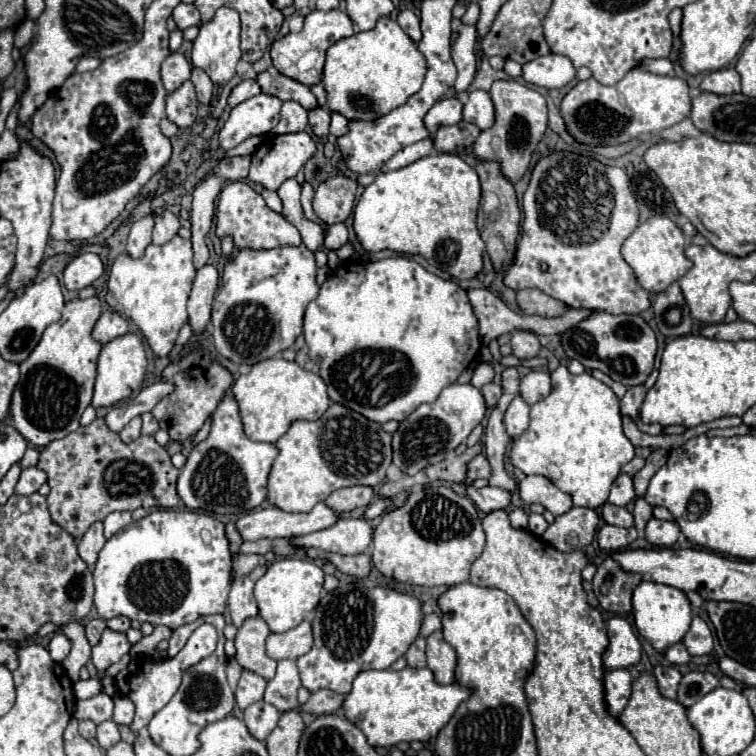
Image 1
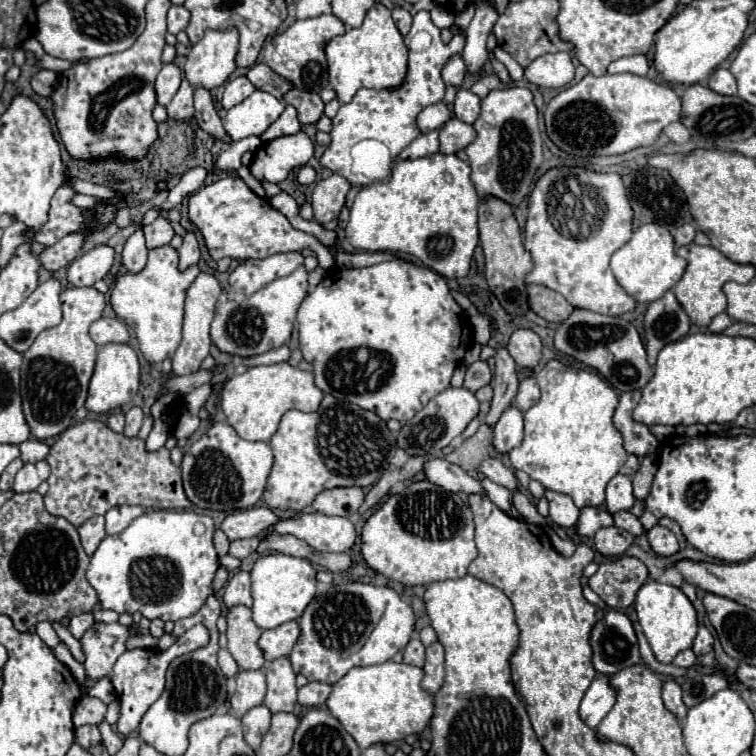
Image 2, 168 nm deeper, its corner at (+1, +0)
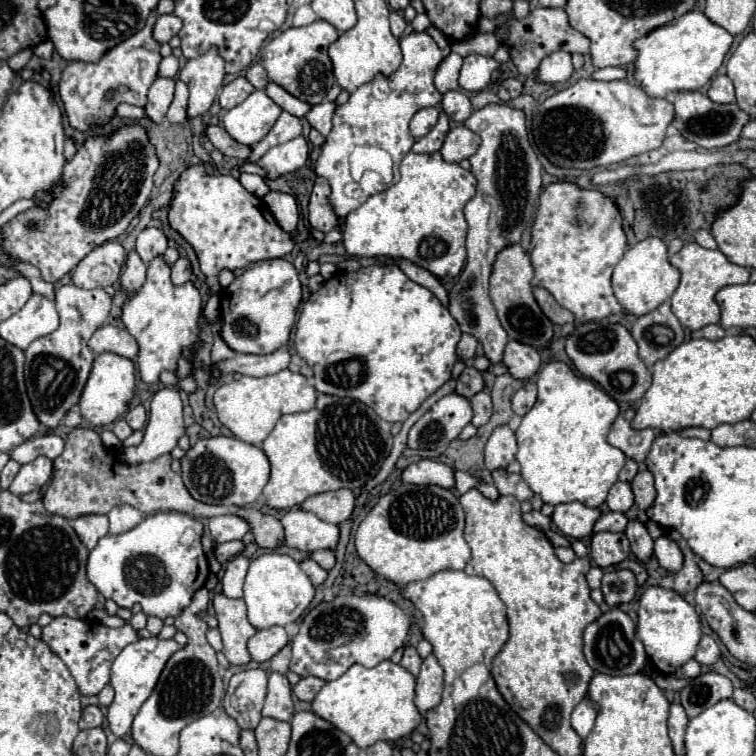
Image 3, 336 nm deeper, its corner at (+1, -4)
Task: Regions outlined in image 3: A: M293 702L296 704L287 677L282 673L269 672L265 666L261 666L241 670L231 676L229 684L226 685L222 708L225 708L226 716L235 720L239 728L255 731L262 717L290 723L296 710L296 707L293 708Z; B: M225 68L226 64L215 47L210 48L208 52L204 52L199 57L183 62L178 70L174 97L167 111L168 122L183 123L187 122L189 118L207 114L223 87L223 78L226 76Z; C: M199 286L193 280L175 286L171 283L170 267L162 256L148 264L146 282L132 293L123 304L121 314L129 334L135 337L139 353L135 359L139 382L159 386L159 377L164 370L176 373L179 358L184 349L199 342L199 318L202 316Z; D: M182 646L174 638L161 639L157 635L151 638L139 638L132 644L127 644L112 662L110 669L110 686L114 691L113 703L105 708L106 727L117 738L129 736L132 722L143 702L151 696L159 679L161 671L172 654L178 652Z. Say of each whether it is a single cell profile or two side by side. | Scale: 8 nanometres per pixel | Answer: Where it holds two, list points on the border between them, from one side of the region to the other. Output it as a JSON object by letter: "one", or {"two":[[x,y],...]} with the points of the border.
{"A":{"two":[[269,672],[267,674],[266,695],[261,709],[262,716]]},"B":{"two":[[177,79],[180,79],[187,87],[187,119]]},"C":"one","D":"one"}

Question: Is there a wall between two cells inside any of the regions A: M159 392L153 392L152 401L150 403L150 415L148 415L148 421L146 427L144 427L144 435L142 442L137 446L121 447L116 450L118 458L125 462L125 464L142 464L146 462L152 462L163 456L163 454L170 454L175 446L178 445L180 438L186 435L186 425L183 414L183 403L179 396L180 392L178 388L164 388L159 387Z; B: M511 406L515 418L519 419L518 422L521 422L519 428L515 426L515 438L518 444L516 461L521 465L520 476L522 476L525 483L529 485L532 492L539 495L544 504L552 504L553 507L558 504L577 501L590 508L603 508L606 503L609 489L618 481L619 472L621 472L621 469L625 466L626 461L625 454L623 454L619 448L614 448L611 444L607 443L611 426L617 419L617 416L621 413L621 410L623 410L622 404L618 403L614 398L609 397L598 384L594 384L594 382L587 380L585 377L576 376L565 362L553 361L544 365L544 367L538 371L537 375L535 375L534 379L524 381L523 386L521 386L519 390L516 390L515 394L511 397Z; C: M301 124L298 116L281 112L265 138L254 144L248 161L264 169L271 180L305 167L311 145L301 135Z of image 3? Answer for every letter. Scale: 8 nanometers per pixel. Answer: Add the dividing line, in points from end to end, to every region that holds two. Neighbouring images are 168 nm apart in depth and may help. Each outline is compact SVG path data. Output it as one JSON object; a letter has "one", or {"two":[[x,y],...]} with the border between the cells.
{"A":"one","B":{"two":[[534,379],[537,391],[536,400],[518,418]]},"C":{"two":[[300,135],[273,145],[256,163]]}}

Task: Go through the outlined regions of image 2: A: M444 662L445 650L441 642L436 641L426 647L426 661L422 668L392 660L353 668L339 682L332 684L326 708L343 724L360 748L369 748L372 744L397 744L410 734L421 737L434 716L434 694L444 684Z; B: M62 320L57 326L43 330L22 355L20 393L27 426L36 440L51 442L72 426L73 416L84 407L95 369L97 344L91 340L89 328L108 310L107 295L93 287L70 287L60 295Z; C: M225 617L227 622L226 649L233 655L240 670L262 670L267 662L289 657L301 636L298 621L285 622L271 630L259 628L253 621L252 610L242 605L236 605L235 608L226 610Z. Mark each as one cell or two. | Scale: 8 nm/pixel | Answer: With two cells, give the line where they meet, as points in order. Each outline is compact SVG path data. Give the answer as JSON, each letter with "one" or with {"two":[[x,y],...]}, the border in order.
{"A":{"two":[[422,668],[424,675],[420,684],[433,694]]},"B":"one","C":{"two":[[263,630],[257,643],[263,657],[267,661]]}}

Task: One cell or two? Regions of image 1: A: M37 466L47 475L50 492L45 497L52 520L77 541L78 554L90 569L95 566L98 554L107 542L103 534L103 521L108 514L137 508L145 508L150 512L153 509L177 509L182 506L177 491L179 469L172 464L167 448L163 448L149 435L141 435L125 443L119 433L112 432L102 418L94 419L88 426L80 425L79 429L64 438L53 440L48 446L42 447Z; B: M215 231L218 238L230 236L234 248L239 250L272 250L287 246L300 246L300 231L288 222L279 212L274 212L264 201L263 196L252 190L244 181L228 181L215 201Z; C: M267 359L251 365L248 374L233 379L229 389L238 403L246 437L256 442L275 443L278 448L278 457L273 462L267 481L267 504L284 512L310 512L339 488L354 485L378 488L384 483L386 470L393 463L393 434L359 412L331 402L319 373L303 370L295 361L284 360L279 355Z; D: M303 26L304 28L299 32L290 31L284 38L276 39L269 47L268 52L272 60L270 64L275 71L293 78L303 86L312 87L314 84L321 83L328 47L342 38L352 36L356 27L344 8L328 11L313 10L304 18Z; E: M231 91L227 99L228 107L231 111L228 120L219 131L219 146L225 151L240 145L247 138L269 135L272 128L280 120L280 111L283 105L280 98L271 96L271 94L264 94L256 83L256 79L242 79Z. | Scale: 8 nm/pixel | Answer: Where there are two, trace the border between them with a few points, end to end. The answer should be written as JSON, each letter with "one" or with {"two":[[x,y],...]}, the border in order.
{"A":{"two":[[102,521],[95,521],[75,539]]},"B":"one","C":{"two":[[331,402],[316,419],[296,419],[274,442]]},"D":"one","E":{"two":[[261,92],[244,99],[230,108]]}}

